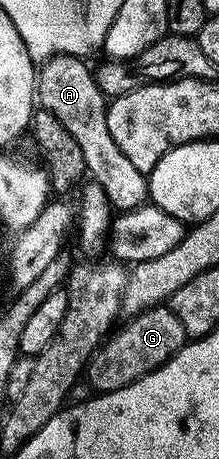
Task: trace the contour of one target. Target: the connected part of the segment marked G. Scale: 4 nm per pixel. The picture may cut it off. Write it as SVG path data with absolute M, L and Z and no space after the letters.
M166 305L151 307L149 311L139 311L126 322L130 323L124 324L122 328L119 326L99 346L84 372L85 378L90 378L91 385L95 387L95 392L115 391L143 379L150 371L168 362L188 339L184 325L180 325L178 318Z

